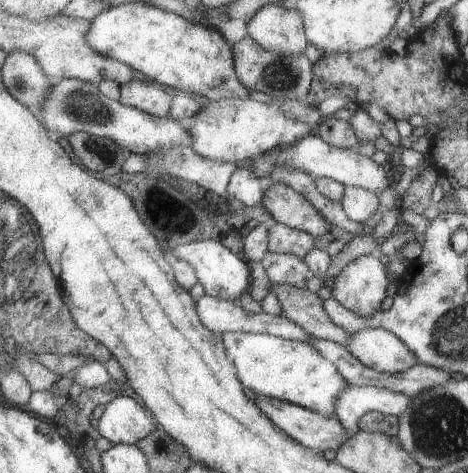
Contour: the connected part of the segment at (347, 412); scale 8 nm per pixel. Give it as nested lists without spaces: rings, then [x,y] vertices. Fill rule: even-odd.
[[[353,386],[337,400],[337,417],[351,436],[360,431],[361,417],[369,411],[401,416],[413,404],[413,397],[386,388]]]

